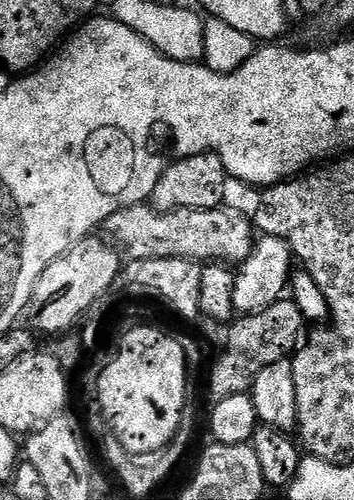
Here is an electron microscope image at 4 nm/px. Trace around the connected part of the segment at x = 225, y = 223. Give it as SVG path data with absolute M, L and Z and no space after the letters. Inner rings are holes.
M146 203L133 205L114 212L108 228L126 248L127 258L136 261L153 257L189 257L199 263L217 259L228 265L240 265L251 253L254 242L251 220L236 208L223 205L214 209L175 209L171 213L157 213Z

